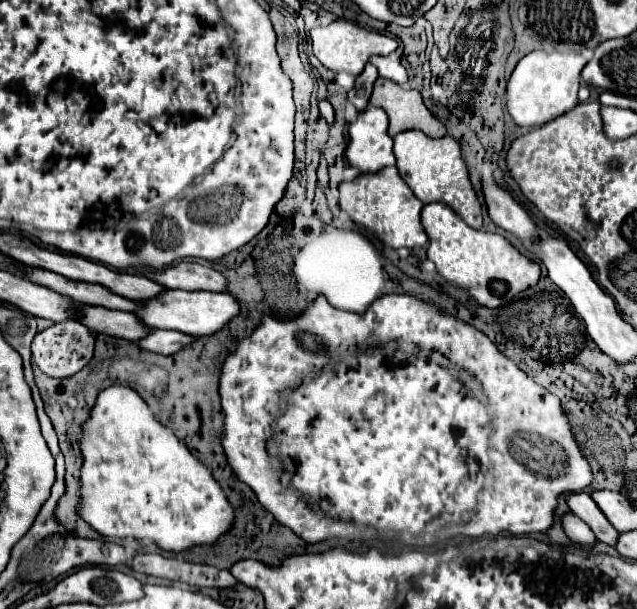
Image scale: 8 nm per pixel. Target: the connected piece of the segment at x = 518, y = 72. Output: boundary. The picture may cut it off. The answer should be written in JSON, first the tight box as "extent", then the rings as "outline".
{"extent":[507,52,587,126],"outline":[[[531,52],[513,70],[507,82],[507,108],[519,126],[541,126],[577,104],[579,76],[587,60],[575,52]]]}

